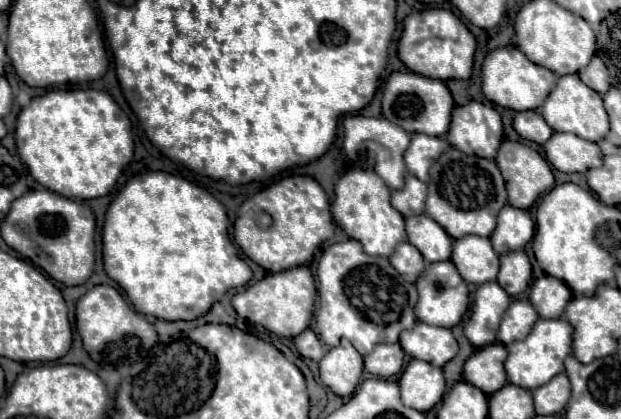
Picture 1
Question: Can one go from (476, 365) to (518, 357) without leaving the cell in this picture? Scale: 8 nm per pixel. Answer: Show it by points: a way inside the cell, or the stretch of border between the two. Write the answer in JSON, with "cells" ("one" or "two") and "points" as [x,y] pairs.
{"cells":"two","points":[[506,345],[508,350],[508,356],[506,357],[504,367],[508,378],[508,383]]}

